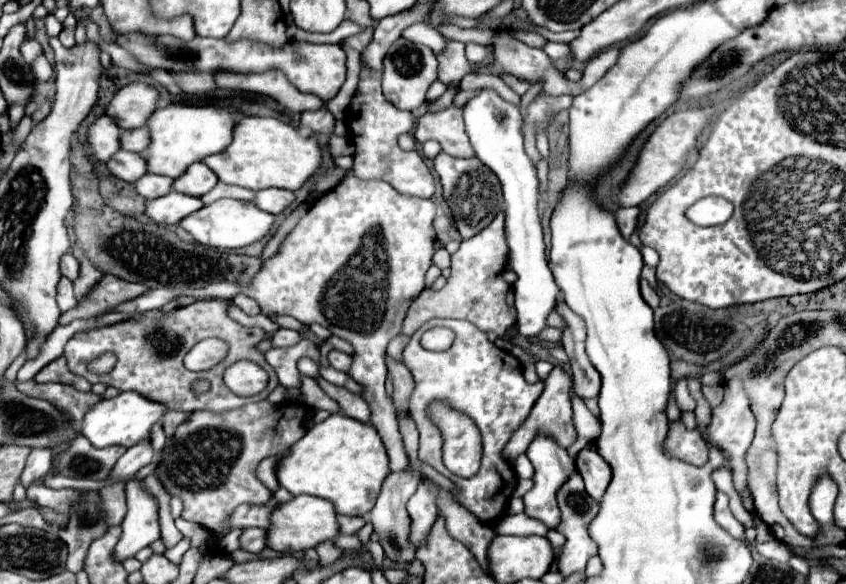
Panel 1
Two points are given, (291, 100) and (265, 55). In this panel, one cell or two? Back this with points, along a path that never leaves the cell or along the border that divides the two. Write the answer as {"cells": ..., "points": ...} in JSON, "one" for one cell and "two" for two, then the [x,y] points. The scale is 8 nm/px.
{"cells":"two","points":[[245,75],[265,74],[272,70],[279,70],[282,74],[285,74],[288,82],[294,88],[303,93],[310,93],[319,97]]}

